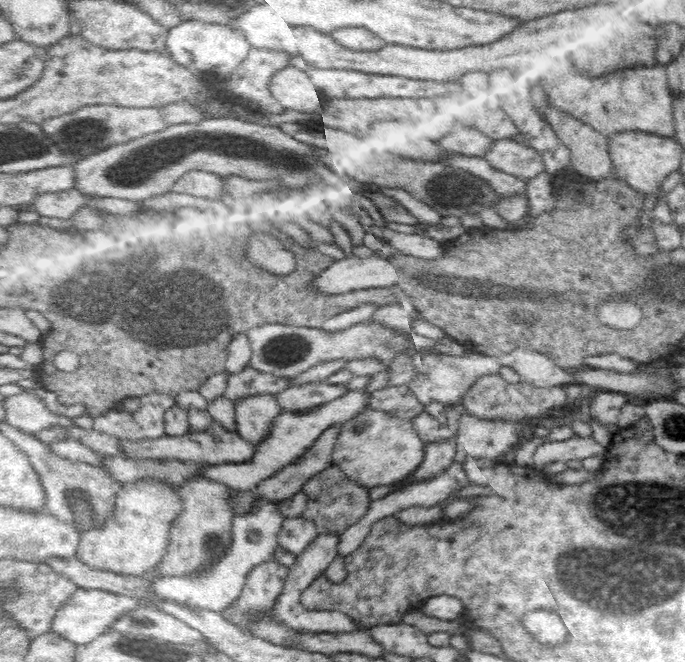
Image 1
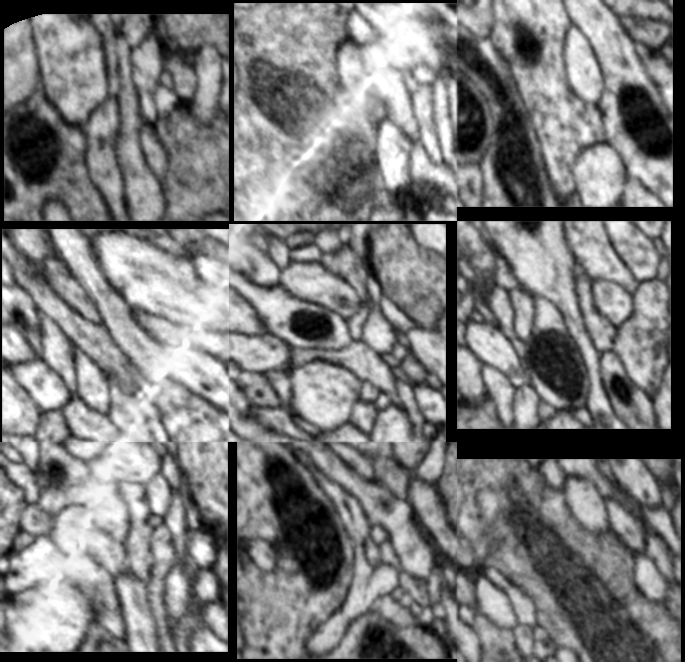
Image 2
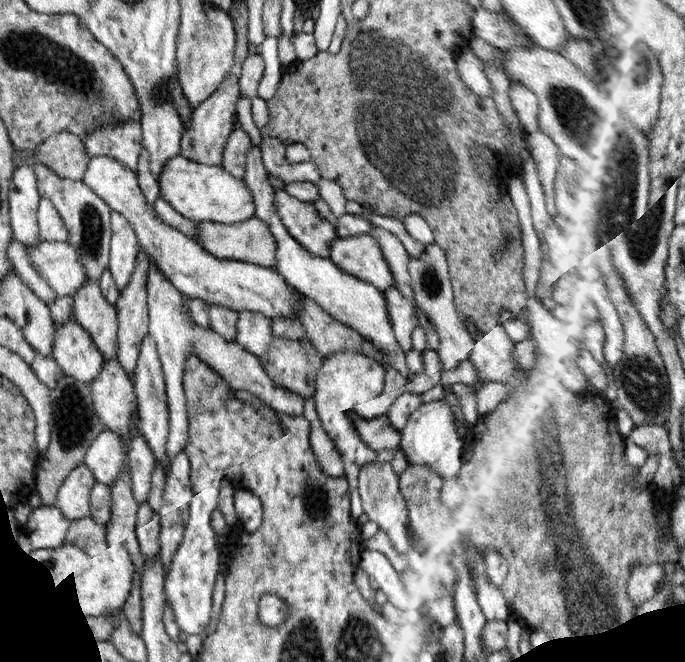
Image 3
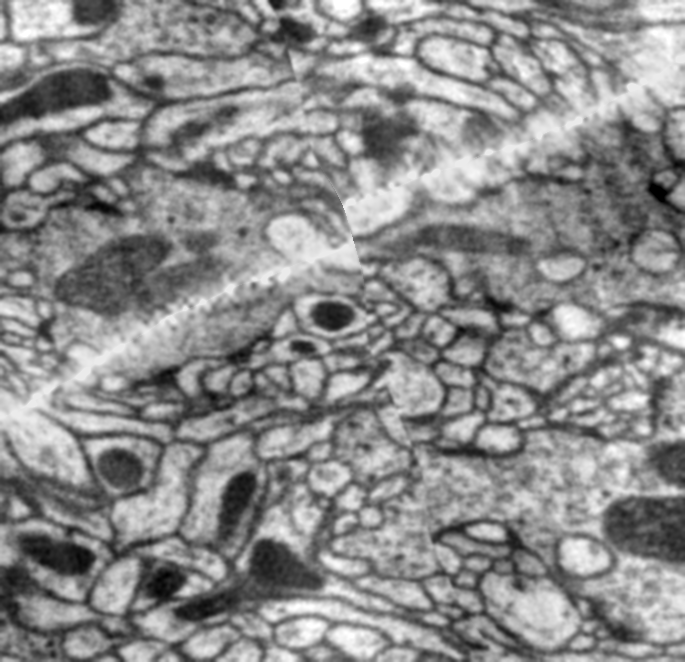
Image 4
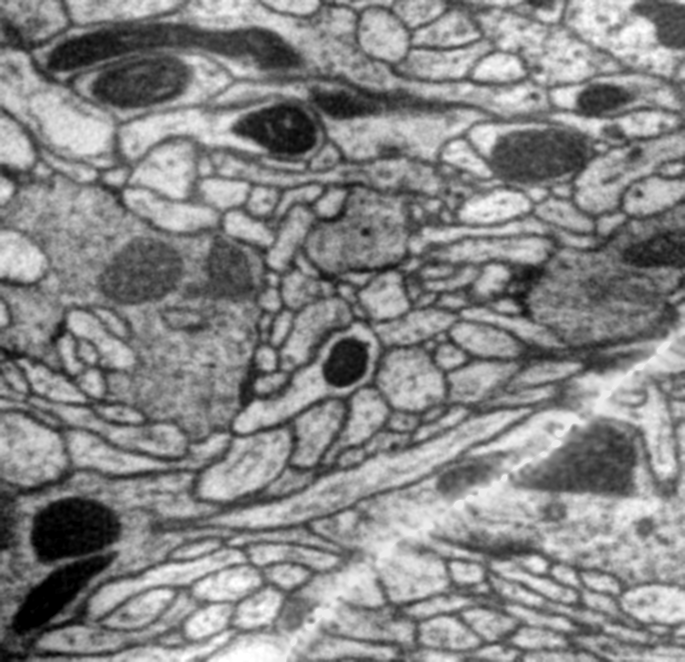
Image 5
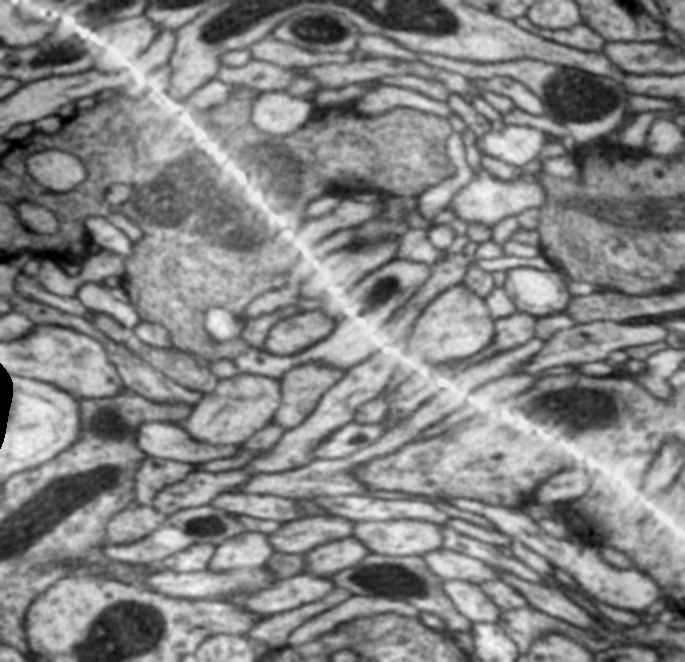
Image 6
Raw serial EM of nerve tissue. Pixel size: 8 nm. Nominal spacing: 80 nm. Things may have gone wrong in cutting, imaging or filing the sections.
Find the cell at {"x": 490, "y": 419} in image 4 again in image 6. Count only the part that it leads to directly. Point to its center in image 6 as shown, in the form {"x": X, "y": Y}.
{"x": 587, "y": 343}

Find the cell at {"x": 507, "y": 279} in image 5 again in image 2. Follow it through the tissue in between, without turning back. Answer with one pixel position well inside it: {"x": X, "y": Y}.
{"x": 432, "y": 403}

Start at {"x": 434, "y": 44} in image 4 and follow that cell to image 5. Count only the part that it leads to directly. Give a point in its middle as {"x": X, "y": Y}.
{"x": 504, "y": 69}

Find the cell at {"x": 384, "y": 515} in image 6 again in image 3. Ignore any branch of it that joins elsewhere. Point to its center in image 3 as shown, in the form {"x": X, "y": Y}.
{"x": 149, "y": 384}

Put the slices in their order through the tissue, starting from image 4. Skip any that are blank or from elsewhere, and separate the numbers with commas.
4, 1, 3, 6, 2, 5

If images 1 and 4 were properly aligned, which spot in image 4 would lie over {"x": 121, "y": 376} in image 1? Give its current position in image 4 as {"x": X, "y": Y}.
{"x": 153, "y": 348}

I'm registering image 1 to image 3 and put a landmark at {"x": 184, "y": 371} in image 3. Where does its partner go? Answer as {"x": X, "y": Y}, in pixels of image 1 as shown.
{"x": 301, "y": 607}

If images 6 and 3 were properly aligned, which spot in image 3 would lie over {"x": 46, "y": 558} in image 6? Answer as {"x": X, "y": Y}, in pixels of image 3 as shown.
{"x": 15, "y": 90}

